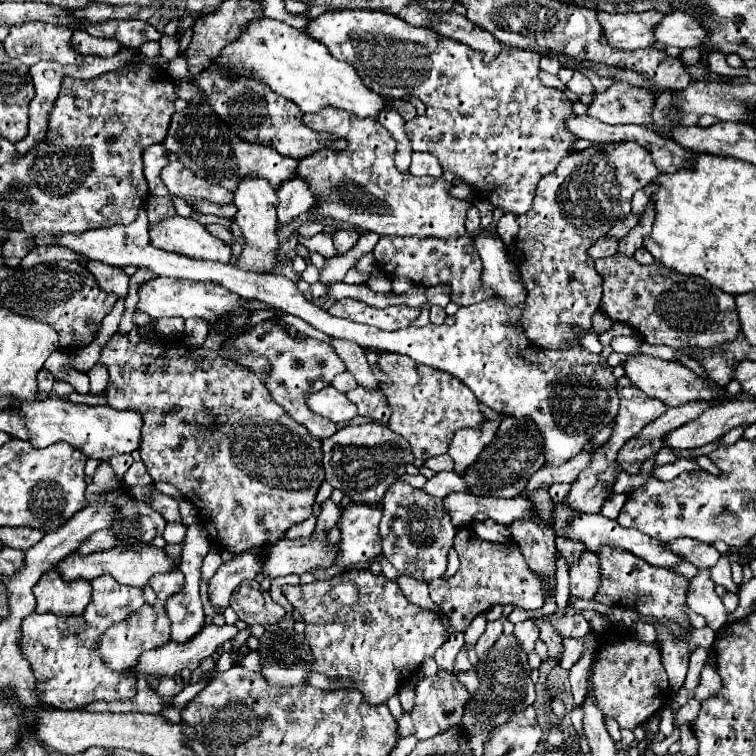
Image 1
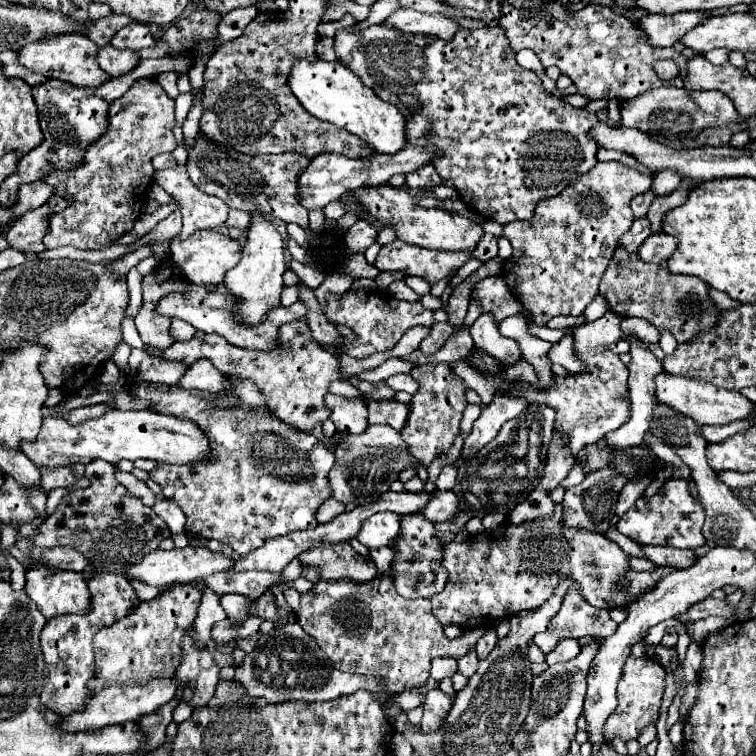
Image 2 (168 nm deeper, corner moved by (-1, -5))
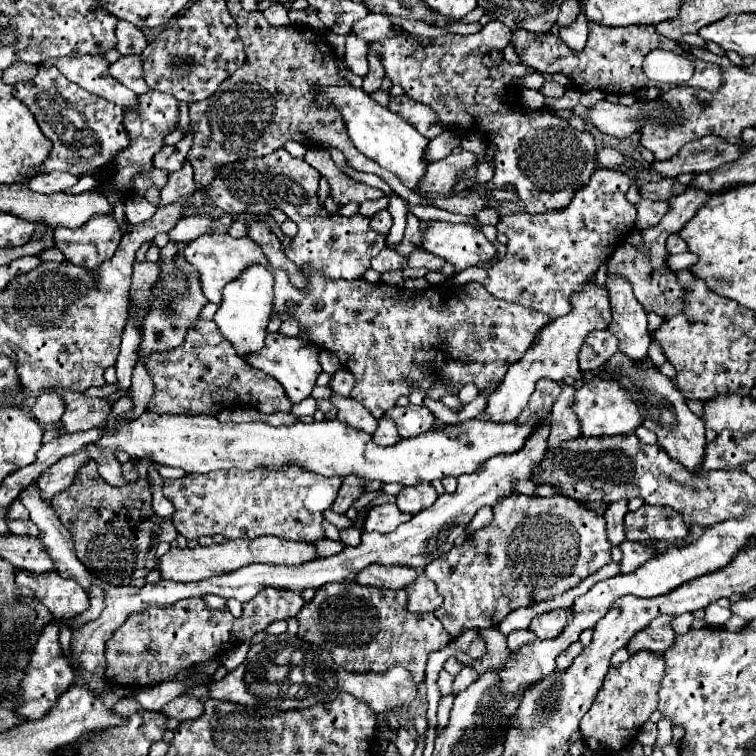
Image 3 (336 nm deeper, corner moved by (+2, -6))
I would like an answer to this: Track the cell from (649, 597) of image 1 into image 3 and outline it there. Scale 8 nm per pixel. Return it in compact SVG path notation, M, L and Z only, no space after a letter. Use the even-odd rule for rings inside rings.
M512 493L500 499L492 511L494 519L490 525L478 529L462 545L454 545L448 553L440 555L424 569L424 575L436 583L436 589L444 597L442 607L434 615L442 621L450 637L458 637L466 629L478 631L498 627L510 611L554 599L610 563L610 543L604 531L604 517L588 507L582 507L582 503L574 499L566 499L562 495L542 499Z

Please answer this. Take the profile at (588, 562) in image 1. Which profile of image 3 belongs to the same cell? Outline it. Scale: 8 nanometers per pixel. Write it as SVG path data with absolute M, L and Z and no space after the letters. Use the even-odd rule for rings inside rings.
M556 609L550 613L542 613L532 619L530 631L538 639L554 639L562 633L562 627L566 627L568 617L570 617L570 609Z

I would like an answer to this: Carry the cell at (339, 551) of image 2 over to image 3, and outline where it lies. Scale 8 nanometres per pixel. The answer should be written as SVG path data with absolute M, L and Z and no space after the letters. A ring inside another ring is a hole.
M372 565L358 573L356 583L372 585L372 587L384 587L384 589L404 589L412 585L418 579L418 571L404 565L384 567L384 565Z

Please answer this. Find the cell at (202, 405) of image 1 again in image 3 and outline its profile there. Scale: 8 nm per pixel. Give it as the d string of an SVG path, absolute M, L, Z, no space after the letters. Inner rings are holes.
M260 467L254 471L235 469L229 469L227 471L217 470L214 473L210 473L210 475L188 475L188 477L182 477L182 479L164 479L164 495L172 501L172 505L174 505L172 521L174 521L176 529L178 529L178 533L184 535L186 539L198 539L202 535L224 535L226 539L256 539L260 535L276 535L276 537L282 537L282 539L288 539L288 541L316 543L316 541L326 539L324 529L322 529L322 521L324 521L322 513L326 509L330 509L330 505L334 503L340 485L342 485L342 479L326 479L322 475L302 475L302 471L298 471L298 467L286 467L286 471L269 471Z

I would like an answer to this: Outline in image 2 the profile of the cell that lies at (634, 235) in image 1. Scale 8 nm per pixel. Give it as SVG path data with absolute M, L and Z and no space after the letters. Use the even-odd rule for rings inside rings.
M681 182L681 186L673 192L673 194L667 194L667 196L657 196L651 206L649 206L649 212L647 212L647 220L651 222L651 234L659 234L659 228L661 228L661 218L665 212L681 206L687 198L687 192L699 182Z

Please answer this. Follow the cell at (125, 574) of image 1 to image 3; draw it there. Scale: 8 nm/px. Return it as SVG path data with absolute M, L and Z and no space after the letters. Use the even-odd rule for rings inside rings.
M260 537L260 539L230 539L220 545L210 547L194 547L194 549L178 549L172 547L160 559L160 573L170 581L202 581L212 575L222 575L246 567L250 563L270 563L270 565L302 565L316 559L316 547L312 543L294 543L280 537Z

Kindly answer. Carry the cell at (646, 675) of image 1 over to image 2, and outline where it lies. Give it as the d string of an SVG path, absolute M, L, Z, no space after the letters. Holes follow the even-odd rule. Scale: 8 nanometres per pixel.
M629 656L627 658L619 686L617 686L619 704L603 726L605 740L611 740L613 736L621 736L623 740L637 738L643 728L657 722L657 712L659 712L661 696L663 696L663 688L665 688L663 678L665 678L665 670L655 658L651 658L651 656L641 656L641 658Z

